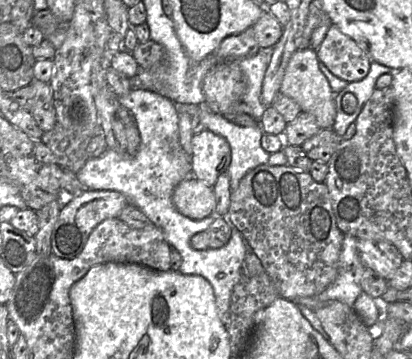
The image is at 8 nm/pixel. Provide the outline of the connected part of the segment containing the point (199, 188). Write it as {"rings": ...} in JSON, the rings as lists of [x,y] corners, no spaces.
{"rings":[[[193,176],[182,180],[174,189],[172,200],[175,208],[192,220],[211,217],[215,210],[213,189]]]}

